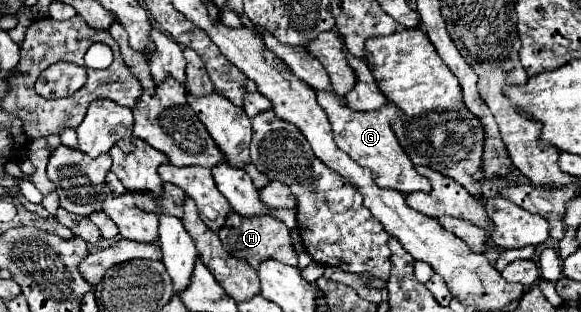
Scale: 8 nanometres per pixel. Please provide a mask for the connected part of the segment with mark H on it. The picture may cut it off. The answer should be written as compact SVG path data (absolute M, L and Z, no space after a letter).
M236 212L228 214L228 220L224 224L224 228L218 232L222 246L228 254L246 260L254 270L258 268L258 264L262 264L268 258L274 258L278 262L290 264L290 266L298 266L298 254L292 248L292 240L290 240L290 230L286 230L286 224L272 218L272 216L254 216L254 218L244 218L238 216Z

